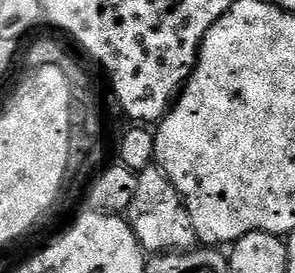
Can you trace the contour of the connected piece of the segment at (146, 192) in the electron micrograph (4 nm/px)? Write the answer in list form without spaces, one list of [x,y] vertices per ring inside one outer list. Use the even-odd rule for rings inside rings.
[[[153,165],[138,172],[138,190],[134,193],[134,201],[130,201],[126,218],[145,252],[175,253],[190,251],[197,246],[194,221],[190,221],[184,198],[178,189],[174,189],[161,167]]]

